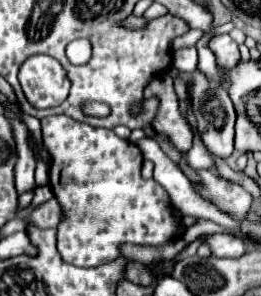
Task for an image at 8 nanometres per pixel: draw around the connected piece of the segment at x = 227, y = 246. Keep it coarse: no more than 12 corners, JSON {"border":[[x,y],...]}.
{"border":[[205,235],[217,257],[241,257],[243,241],[231,235]]}

